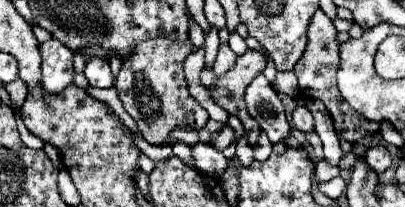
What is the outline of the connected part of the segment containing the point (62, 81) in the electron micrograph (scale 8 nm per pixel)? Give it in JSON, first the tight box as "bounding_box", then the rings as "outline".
{"bounding_box":[39,38,75,94],"outline":[[[51,38],[43,44],[39,44],[41,54],[41,84],[45,92],[57,94],[69,88],[75,78],[73,68],[73,52],[65,48],[59,40]]]}

